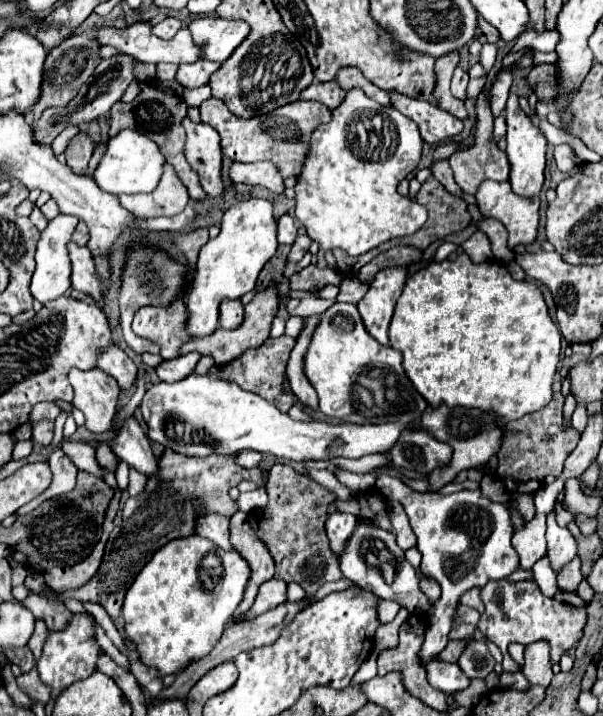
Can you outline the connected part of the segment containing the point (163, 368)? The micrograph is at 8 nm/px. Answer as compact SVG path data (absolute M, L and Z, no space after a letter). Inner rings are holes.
M193 351L193 353L187 353L187 355L179 355L175 359L169 359L169 361L161 361L157 367L155 367L155 373L161 381L167 381L167 383L173 383L173 381L179 381L183 377L187 377L189 373L193 373L197 361L199 361L199 353Z

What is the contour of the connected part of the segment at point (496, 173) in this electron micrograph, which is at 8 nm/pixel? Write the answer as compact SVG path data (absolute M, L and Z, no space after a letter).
M491 85L487 89L483 89L483 93L477 97L477 103L475 103L477 117L475 117L475 125L473 125L473 131L475 131L473 145L459 149L449 159L449 165L451 165L453 175L455 175L455 183L465 193L475 193L479 183L485 181L485 179L495 179L495 181L507 181L509 179L507 155L493 141L493 113L491 113L491 107L489 107L489 99L491 99Z

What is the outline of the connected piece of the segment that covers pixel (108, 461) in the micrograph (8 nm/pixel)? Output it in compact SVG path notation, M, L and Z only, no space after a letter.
M101 441L97 447L97 463L101 467L107 467L109 471L115 471L115 457L113 457L113 451L107 445L107 441Z

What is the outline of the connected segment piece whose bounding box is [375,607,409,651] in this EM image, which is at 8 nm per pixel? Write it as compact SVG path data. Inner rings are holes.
M399 609L397 617L391 621L391 623L385 623L377 629L375 633L375 651L383 651L383 649L389 649L389 647L395 647L397 645L397 631L401 627L401 623L407 619L407 609Z

